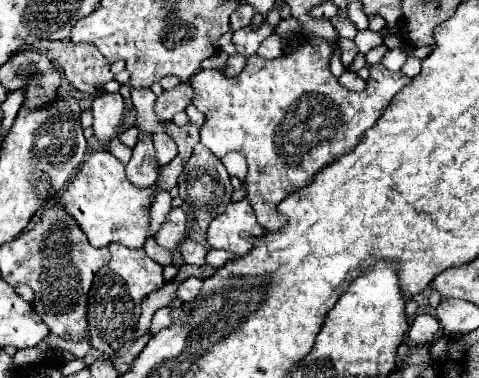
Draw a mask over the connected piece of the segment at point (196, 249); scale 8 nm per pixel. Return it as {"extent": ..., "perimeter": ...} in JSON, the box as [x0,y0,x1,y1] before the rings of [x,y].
{"extent":[180,239,208,265],"perimeter":[[[184,239],[184,243],[180,245],[180,253],[182,253],[184,263],[190,263],[190,265],[204,265],[204,263],[206,263],[208,249],[206,249],[204,245],[200,245],[198,241]]]}

